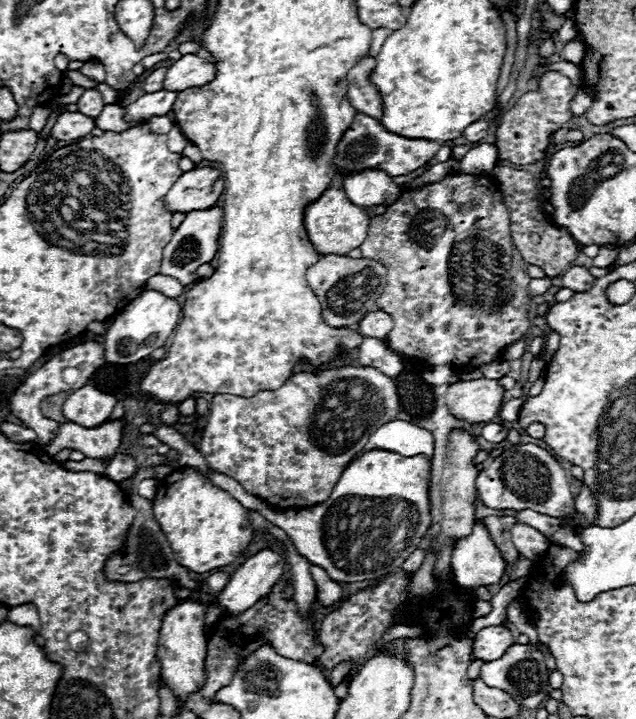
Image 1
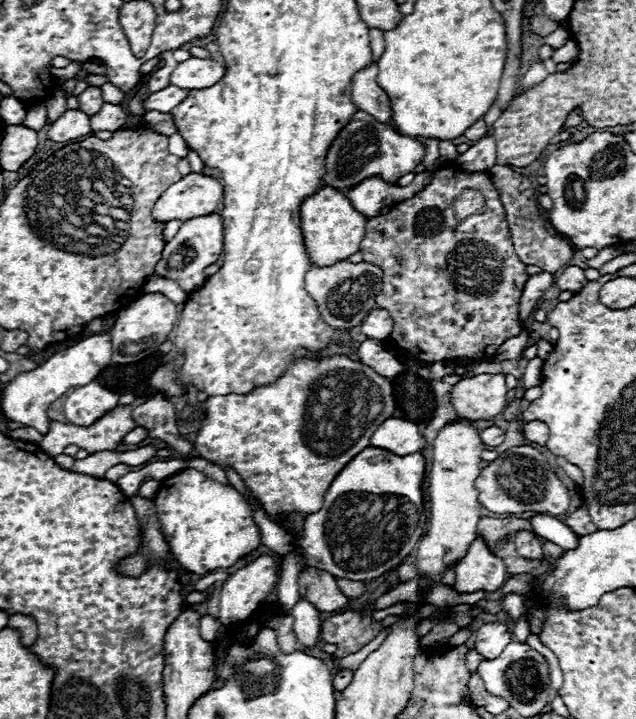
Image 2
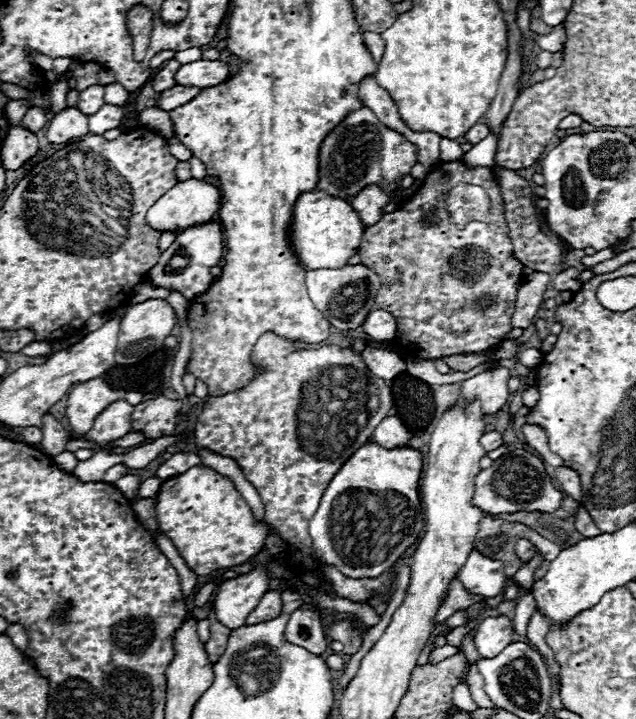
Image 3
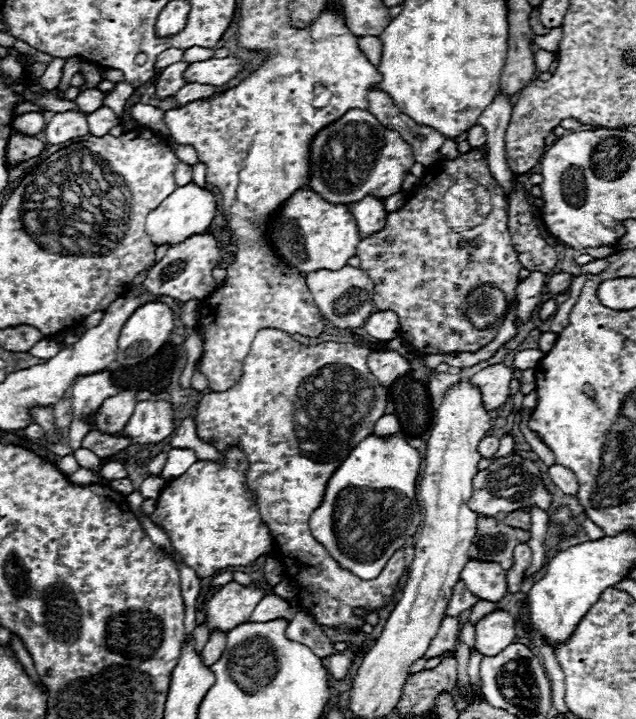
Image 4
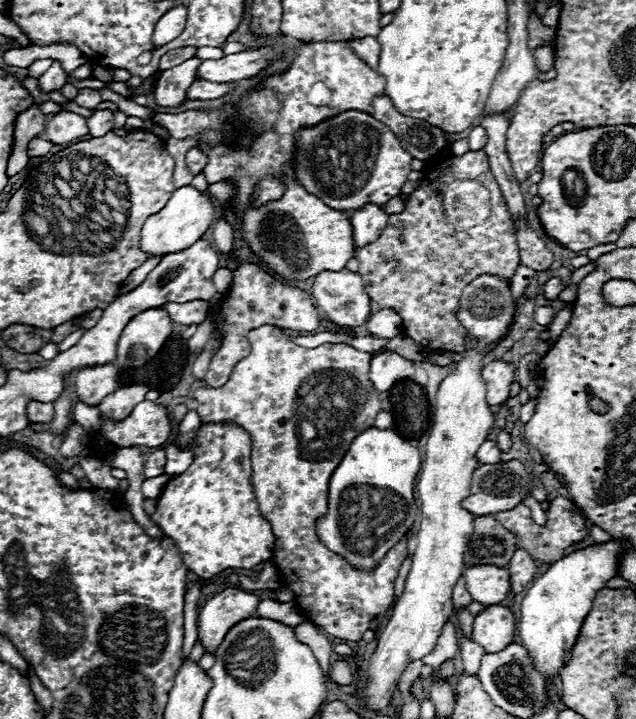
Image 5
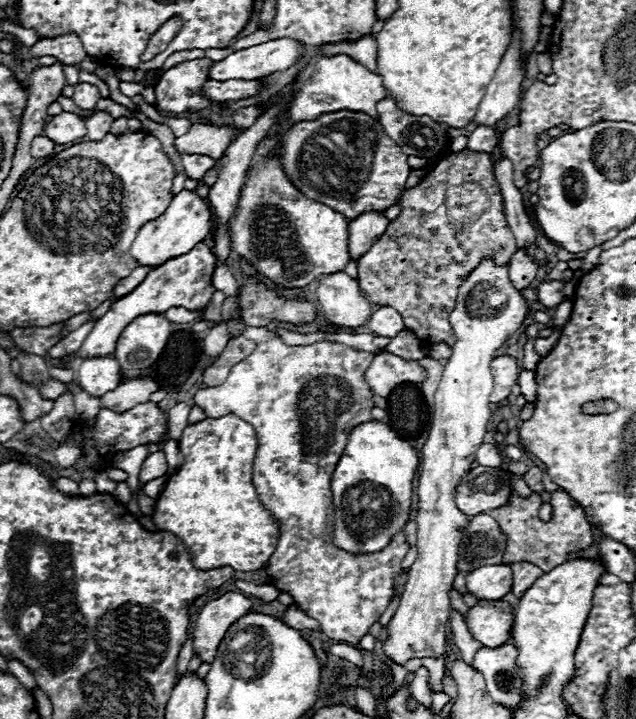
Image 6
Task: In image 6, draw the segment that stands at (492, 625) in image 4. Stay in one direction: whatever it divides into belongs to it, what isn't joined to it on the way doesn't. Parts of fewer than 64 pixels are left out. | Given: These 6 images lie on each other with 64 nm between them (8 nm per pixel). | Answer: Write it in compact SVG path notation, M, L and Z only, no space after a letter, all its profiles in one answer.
M478 600L466 614L468 630L488 648L498 648L510 642L512 620L514 608L504 600Z

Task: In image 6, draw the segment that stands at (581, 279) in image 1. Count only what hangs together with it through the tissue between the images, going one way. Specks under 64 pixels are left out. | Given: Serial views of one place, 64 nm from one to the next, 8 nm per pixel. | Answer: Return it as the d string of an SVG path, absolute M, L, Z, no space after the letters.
M548 280L538 284L538 302L544 308L554 308L564 300L564 282L562 280Z

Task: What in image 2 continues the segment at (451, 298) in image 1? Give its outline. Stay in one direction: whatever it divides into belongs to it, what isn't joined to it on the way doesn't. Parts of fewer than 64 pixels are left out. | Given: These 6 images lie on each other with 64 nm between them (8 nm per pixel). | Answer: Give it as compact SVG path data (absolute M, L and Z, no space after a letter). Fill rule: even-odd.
M454 164L442 166L432 182L414 198L398 202L388 214L368 220L360 252L364 254L364 262L376 264L384 272L382 292L376 296L376 304L388 310L394 320L390 338L400 350L410 352L422 362L432 364L456 358L484 360L494 356L508 338L522 332L518 324L518 302L528 280L526 264L514 254L506 210L488 172L464 172ZM464 188L480 190L486 198L486 206L482 214L458 220L452 200L458 198Z

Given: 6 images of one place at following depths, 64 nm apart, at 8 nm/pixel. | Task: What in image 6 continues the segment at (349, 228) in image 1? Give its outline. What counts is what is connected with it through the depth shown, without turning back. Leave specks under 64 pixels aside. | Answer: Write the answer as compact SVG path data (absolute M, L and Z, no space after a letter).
M266 136L256 146L256 150L252 154L250 170L248 170L246 182L242 184L242 190L240 190L238 212L228 224L230 242L232 242L232 250L240 258L244 258L248 264L252 264L254 270L260 276L264 276L268 282L272 282L274 286L278 286L278 288L304 288L324 274L342 272L346 268L346 264L350 262L348 222L340 212L336 212L324 204L318 204L314 200L308 200L290 184L290 180L286 178L286 174L280 168L280 158L270 156L270 152L276 148L276 144L278 142L274 138Z

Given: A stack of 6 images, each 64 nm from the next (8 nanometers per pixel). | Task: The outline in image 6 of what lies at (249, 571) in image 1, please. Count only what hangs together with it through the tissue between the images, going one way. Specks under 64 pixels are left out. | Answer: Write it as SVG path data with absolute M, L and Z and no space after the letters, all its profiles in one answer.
M228 592L218 600L208 602L198 614L194 626L194 654L200 656L202 662L212 664L218 644L222 642L226 630L252 608L250 598L238 592Z

